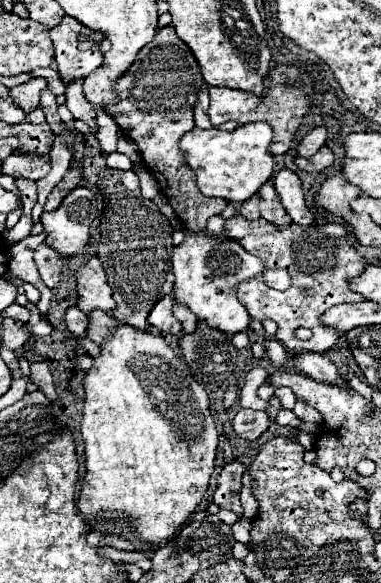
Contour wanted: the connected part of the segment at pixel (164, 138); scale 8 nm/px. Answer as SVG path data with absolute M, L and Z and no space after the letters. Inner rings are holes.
M166 26L156 32L156 38L144 46L138 60L118 80L120 102L106 110L124 134L136 140L144 164L150 166L162 192L170 200L174 212L178 212L178 218L186 224L188 232L202 232L206 220L220 214L228 204L220 198L206 198L198 190L194 184L194 172L182 164L182 152L178 146L180 138L194 128L192 108L198 100L202 82L200 66L190 48L176 36L172 26Z

